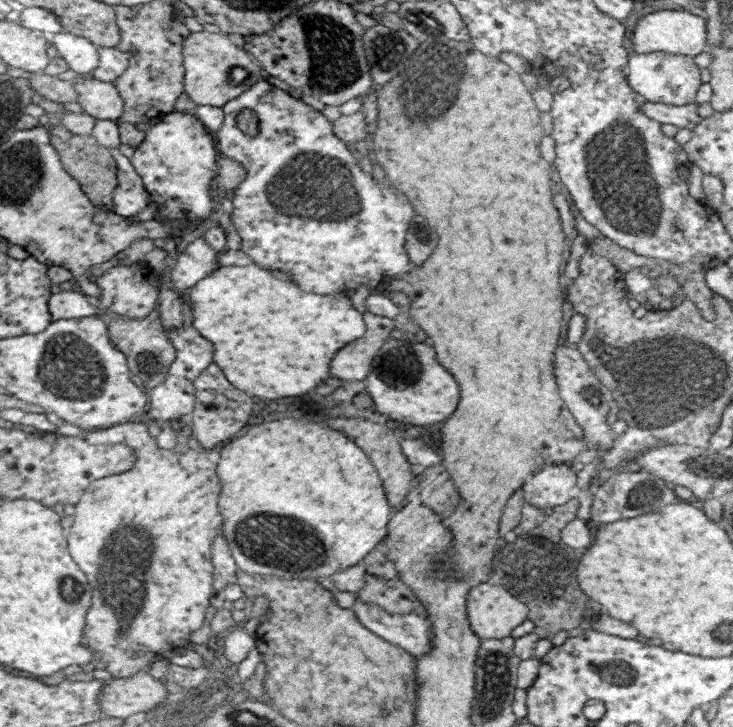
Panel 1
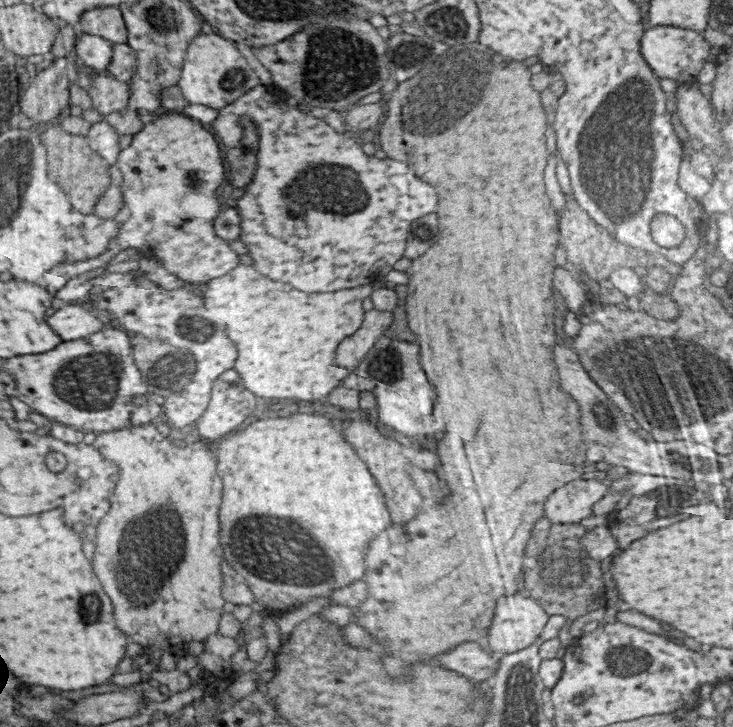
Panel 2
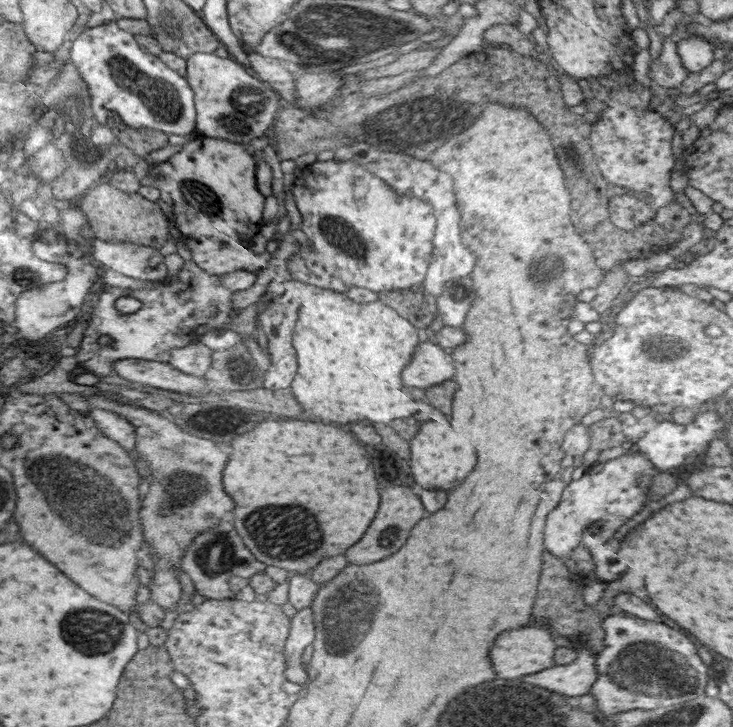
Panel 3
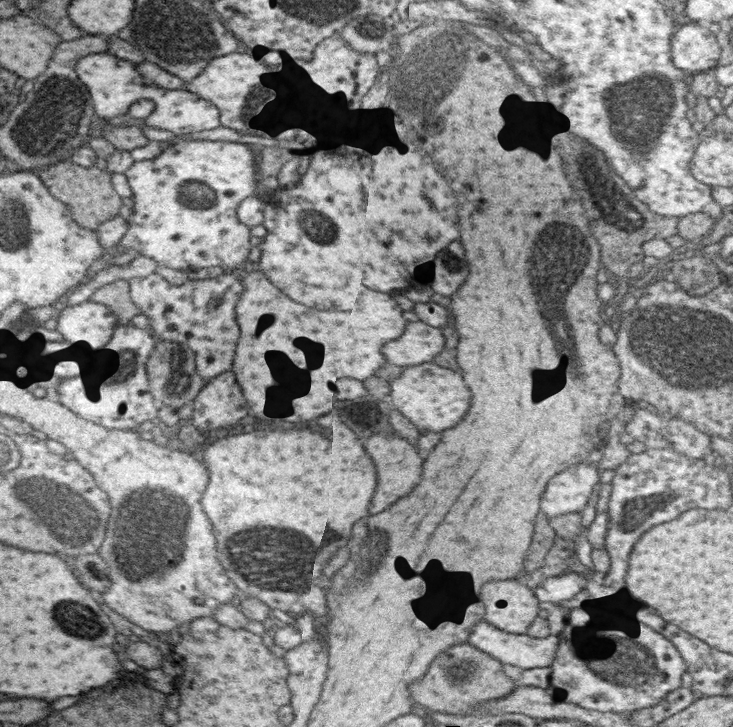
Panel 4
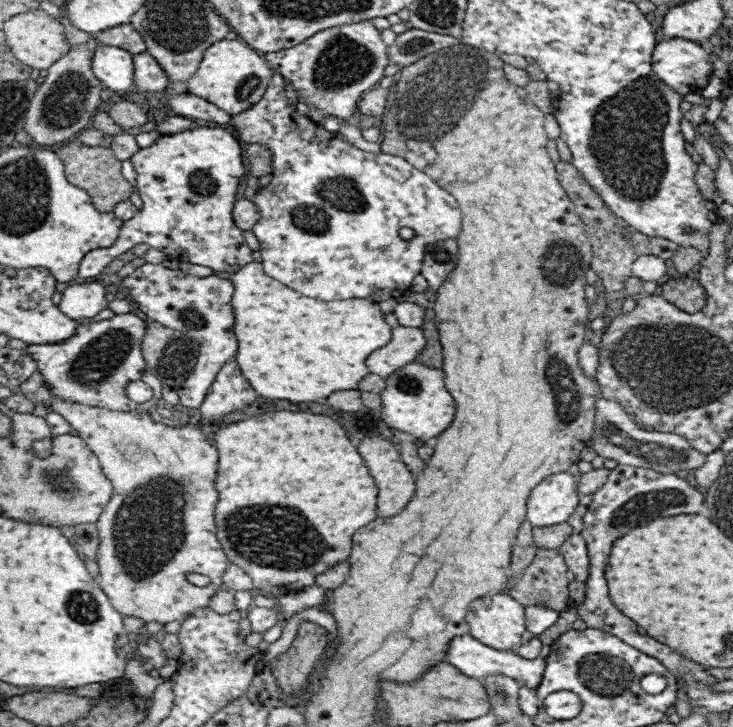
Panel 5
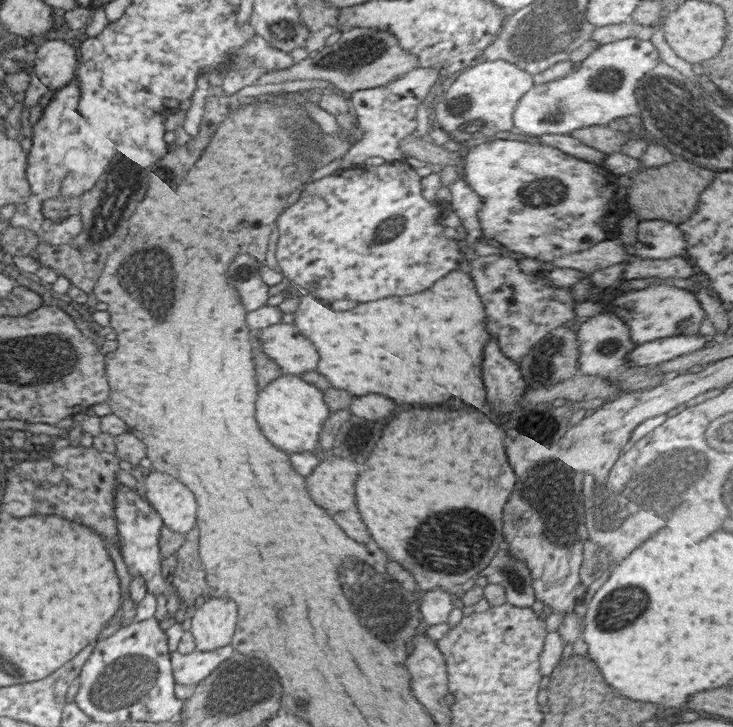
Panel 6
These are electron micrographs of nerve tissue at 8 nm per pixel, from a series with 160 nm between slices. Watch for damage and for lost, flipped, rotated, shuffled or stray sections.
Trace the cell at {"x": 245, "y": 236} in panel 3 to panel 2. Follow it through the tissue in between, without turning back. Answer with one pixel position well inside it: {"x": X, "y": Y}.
{"x": 171, "y": 170}

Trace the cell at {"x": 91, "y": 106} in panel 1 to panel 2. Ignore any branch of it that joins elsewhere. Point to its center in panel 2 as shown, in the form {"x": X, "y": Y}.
{"x": 109, "y": 97}

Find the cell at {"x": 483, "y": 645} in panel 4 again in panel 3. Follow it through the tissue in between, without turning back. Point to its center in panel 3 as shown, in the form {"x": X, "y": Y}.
{"x": 573, "y": 679}

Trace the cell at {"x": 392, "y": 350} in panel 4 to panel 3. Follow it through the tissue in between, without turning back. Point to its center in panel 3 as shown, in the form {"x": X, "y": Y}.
{"x": 430, "y": 364}

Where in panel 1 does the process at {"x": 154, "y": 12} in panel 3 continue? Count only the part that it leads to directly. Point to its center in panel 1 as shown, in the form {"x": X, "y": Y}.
{"x": 154, "y": 78}

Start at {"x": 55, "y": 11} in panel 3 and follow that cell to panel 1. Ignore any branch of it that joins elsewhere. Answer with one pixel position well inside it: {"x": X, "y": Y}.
{"x": 23, "y": 49}

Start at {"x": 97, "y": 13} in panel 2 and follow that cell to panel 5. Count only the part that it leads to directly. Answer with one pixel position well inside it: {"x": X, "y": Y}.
{"x": 124, "y": 36}

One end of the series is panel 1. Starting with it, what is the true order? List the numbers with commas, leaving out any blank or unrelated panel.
1, 2, 5, 4, 6, 3

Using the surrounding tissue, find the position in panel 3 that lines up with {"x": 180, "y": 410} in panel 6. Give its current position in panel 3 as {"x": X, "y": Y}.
{"x": 518, "y": 417}

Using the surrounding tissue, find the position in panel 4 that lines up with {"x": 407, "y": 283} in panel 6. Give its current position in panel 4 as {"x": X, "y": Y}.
{"x": 318, "y": 293}

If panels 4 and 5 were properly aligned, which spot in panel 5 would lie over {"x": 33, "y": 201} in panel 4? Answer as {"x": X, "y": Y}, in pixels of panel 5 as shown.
{"x": 46, "y": 187}

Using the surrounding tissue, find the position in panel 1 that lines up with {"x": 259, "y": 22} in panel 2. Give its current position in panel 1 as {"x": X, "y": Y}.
{"x": 267, "y": 20}

